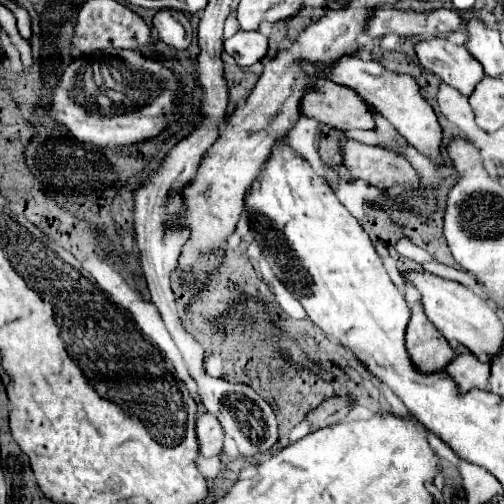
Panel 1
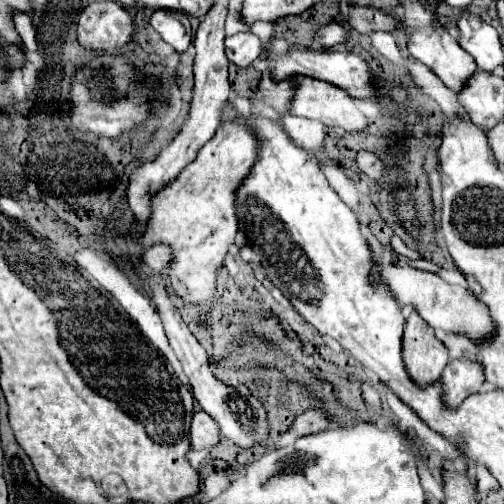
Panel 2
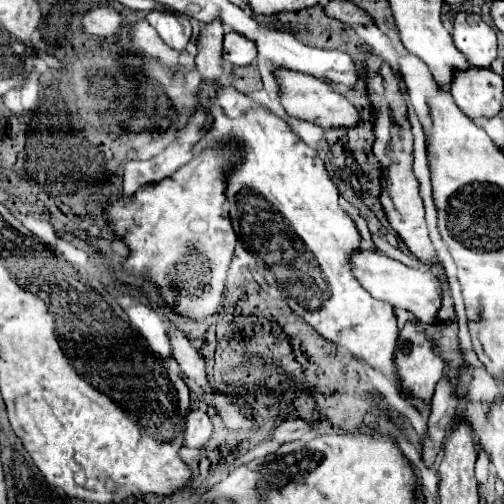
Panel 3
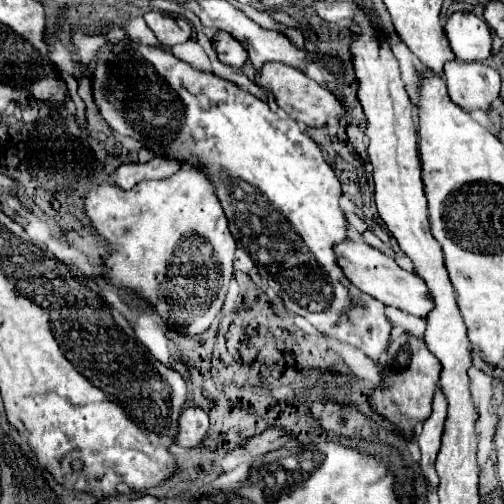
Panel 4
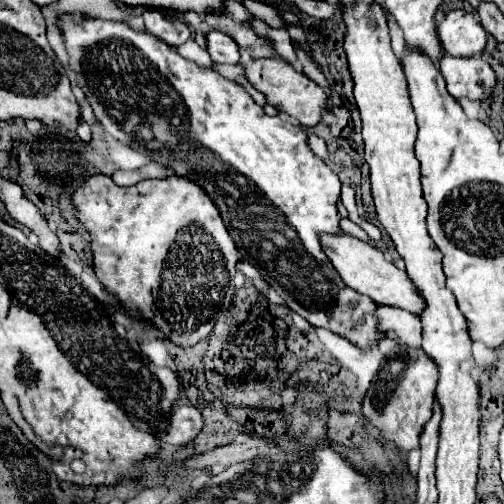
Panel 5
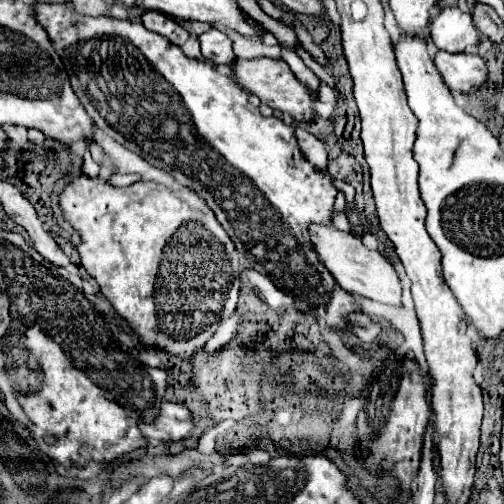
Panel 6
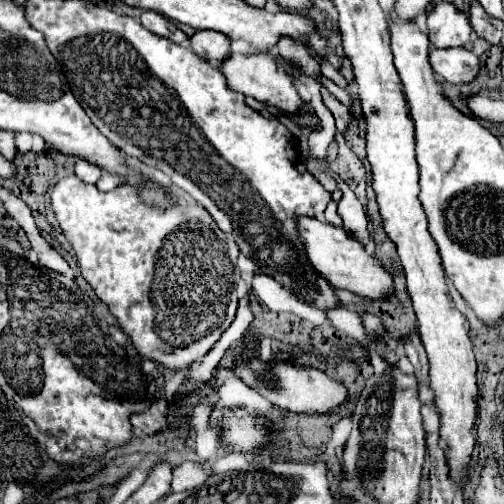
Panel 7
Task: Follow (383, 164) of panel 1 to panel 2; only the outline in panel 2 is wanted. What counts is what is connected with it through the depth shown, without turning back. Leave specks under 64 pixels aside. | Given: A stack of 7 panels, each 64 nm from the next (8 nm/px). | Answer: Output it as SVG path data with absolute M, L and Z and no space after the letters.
M358 152L358 166L364 170L370 178L380 178L382 176L382 162L376 158L374 152Z

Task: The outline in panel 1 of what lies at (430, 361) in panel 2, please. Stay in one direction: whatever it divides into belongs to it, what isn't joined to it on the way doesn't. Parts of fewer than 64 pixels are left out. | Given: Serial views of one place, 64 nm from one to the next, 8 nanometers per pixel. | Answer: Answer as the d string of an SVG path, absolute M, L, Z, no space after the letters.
M420 302L412 306L412 316L406 328L406 348L414 368L424 374L440 372L440 368L444 368L454 356L448 340L442 338L424 316Z

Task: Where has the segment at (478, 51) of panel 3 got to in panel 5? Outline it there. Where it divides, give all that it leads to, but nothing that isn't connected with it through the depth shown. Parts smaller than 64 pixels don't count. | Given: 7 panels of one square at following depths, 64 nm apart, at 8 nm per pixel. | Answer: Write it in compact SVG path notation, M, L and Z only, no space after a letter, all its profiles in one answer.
M452 10L436 26L440 46L450 56L476 56L486 46L486 32L476 22L474 14Z

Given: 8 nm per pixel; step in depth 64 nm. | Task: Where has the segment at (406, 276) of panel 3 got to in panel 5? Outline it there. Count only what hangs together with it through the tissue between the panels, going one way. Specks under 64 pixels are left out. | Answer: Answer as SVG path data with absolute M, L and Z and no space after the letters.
M344 232L322 234L320 244L322 244L322 250L324 250L328 262L334 266L334 270L340 274L340 278L344 280L344 284L348 288L352 288L360 294L366 294L376 304L404 308L414 314L418 314L420 308L424 308L424 302L420 300L420 296L416 296L416 288L406 278L406 272L398 270L378 248L372 248L366 242L362 242L350 234L344 234Z

